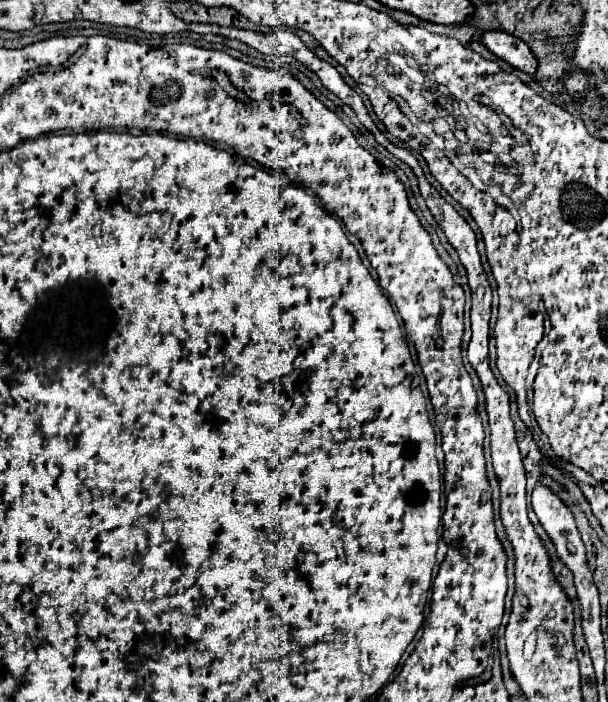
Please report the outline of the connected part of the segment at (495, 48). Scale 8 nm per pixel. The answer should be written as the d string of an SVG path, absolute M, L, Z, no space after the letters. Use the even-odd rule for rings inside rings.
M487 32L483 34L483 44L501 60L509 62L513 68L527 72L527 74L535 74L537 72L537 58L531 52L529 44L525 44L523 40L505 34L505 32Z

